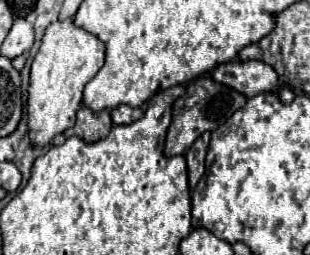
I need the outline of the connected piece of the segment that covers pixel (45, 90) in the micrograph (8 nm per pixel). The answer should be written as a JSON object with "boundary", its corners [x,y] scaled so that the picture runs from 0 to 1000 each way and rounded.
{"boundary":[[[235,75],[177,82],[152,106],[126,208],[100,255],[100,341],[87,380],[94,443],[94,545],[100,561],[145,576],[158,553],[242,490],[242,443],[268,388],[268,341],[319,286],[339,247],[339,184],[313,137],[248,106]]]}

